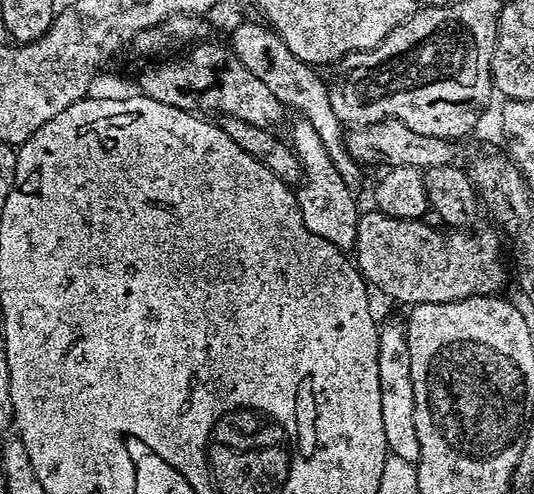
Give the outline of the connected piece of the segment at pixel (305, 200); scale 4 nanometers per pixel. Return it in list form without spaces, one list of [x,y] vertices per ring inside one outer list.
[[[296,118],[292,124],[292,137],[290,143],[297,158],[300,159],[300,171],[302,179],[295,189],[296,204],[300,207],[302,222],[306,230],[318,234],[326,242],[341,250],[352,250],[356,247],[356,235],[358,234],[358,222],[361,209],[356,209],[356,196],[349,189],[342,175],[335,170],[332,161],[322,141],[318,138],[318,132],[310,126],[310,122],[303,118]]]

